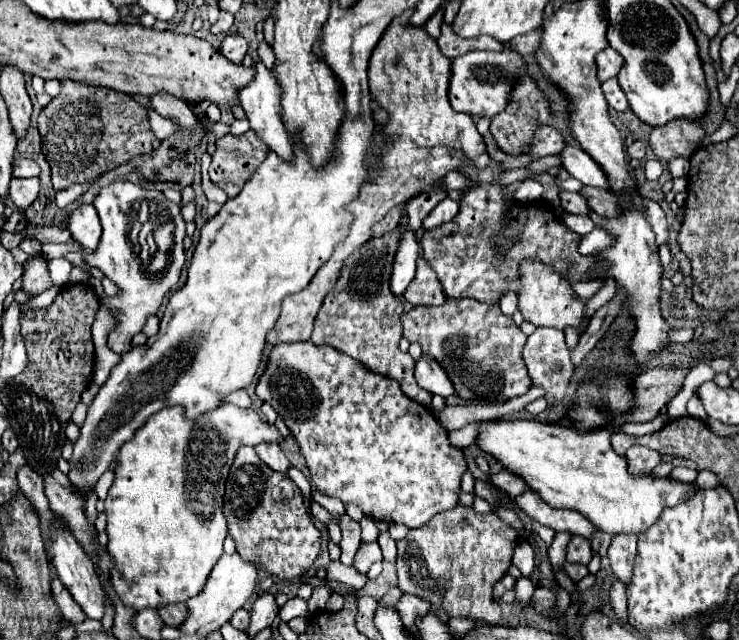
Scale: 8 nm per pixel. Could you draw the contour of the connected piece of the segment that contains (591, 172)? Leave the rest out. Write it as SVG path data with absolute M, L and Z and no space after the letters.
M566 145L560 155L562 155L564 169L572 177L580 179L584 185L590 185L590 187L610 189L608 175L604 173L604 169L600 169L600 165L592 157L588 157L588 153L584 153L584 149Z

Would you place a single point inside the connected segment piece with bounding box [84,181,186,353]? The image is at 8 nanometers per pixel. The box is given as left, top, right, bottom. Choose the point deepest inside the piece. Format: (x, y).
(142, 293)

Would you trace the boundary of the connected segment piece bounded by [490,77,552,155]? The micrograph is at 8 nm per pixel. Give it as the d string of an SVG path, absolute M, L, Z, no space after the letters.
M520 77L518 85L512 91L512 99L504 111L502 117L494 117L492 125L490 125L490 133L494 135L496 143L500 145L500 149L508 155L520 155L526 153L532 147L532 137L536 133L538 127L548 125L552 121L552 111L550 111L550 101L548 97L540 91L540 87L528 77Z

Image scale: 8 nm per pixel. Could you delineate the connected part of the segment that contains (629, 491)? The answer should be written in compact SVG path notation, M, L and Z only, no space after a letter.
M666 413L658 414L646 423L626 423L619 428L598 429L592 433L558 429L538 421L494 421L480 429L478 447L520 475L548 505L580 511L604 533L638 535L650 529L666 507L684 503L698 493L698 489L694 483L676 481L672 477L654 477L650 471L634 475L628 469L626 457L618 457L612 451L610 435L618 431L633 436L650 434L659 431L668 421Z

